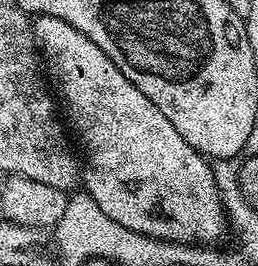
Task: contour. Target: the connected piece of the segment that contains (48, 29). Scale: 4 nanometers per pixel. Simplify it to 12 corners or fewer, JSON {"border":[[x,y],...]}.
{"border":[[63,19],[32,22],[103,215],[216,246],[213,166]]}

